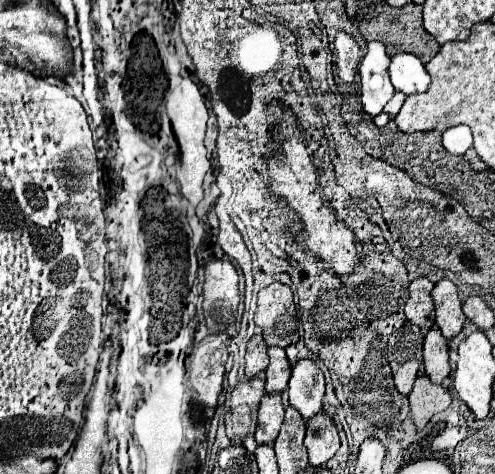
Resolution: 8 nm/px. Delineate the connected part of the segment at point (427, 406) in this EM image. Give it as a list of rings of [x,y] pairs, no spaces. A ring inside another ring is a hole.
[[[419,376],[413,384],[411,394],[407,396],[411,412],[415,418],[417,430],[423,430],[425,424],[451,404],[451,394],[443,386],[433,384],[427,376]]]

